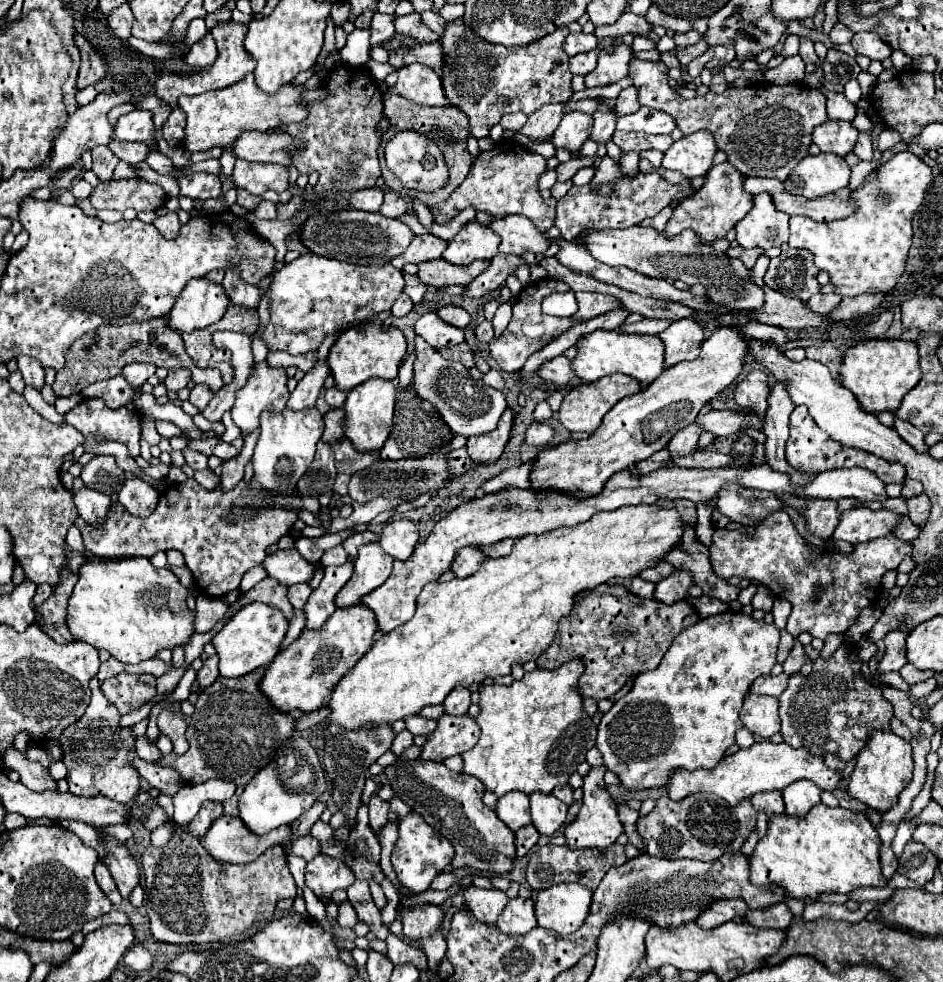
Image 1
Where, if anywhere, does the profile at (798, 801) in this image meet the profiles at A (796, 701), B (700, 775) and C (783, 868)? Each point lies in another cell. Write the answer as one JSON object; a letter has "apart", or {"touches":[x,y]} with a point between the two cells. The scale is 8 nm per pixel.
{"A":"apart","B":{"touches":[806,780]},"C":{"touches":[802,817]}}

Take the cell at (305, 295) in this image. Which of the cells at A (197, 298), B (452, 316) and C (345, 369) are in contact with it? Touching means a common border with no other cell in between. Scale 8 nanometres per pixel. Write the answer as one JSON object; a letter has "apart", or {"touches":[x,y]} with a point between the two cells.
{"A":"apart","B":"apart","C":{"touches":[363,321]}}

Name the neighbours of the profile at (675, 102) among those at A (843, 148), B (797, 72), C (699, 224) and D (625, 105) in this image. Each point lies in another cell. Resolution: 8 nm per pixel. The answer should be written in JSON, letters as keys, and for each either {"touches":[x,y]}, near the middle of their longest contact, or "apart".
{"A":{"touches":[815,127]},"B":{"touches":[782,85]},"C":{"touches":[735,168]},"D":{"touches":[637,95]}}

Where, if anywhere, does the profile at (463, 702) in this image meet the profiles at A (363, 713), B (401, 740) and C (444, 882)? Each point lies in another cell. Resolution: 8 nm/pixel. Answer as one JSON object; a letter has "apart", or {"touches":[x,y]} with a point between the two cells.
{"A":{"touches":[451,691]},"B":"apart","C":"apart"}

